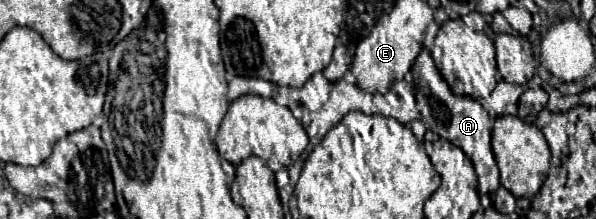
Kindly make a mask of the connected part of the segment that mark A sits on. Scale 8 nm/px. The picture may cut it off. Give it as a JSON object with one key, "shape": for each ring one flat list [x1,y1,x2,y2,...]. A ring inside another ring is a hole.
{"shape":[[422,48,422,52,418,54,418,58,412,64,412,86,414,86,418,112,426,124,426,128,464,150,464,154,474,164,474,170,478,176,478,190,482,194,496,192,496,188,500,186,500,178,498,178,496,160,494,160,494,154,490,148,492,122,490,122,488,112,480,106,478,100,474,100,470,96,458,96,452,92,452,88,440,76,440,72,426,48]]}

